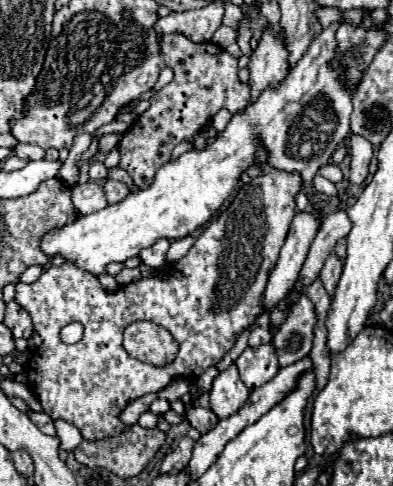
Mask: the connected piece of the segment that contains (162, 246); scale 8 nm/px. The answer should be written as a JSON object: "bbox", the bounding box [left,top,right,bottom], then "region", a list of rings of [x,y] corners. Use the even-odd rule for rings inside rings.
{"bbox":[140,238,170,270],"region":[[[160,238],[156,244],[152,244],[150,248],[144,248],[140,252],[140,262],[154,268],[154,270],[160,270],[164,264],[166,264],[166,252],[170,248],[170,240],[168,238]]]}

